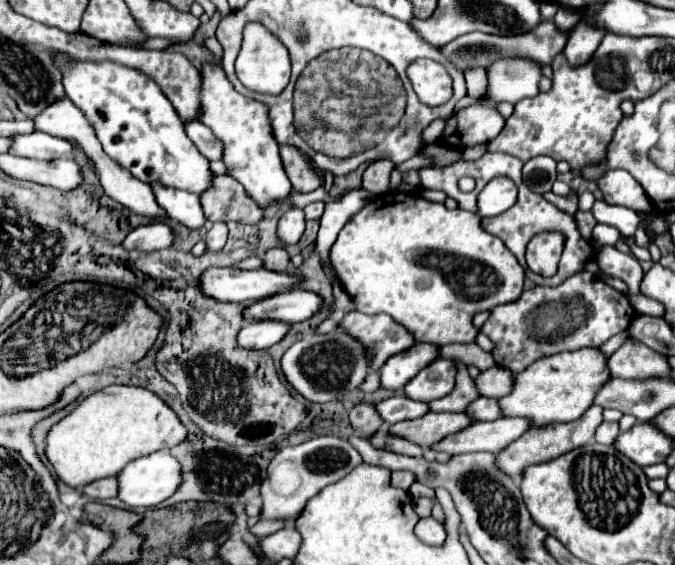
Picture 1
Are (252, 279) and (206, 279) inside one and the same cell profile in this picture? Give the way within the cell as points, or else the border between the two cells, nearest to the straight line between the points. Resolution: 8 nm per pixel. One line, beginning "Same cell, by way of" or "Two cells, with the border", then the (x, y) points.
Same cell, by way of (249, 281)

